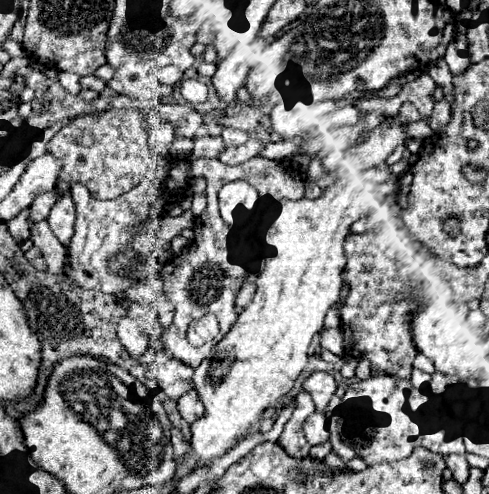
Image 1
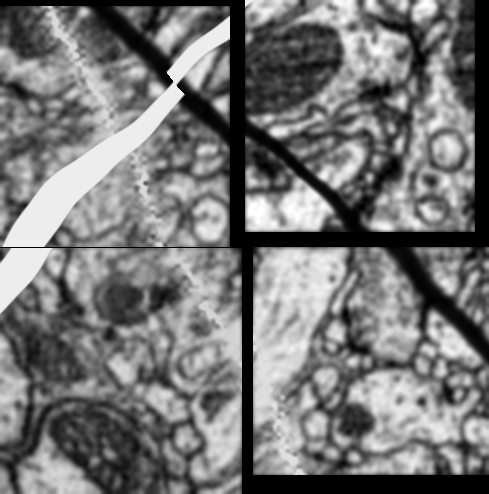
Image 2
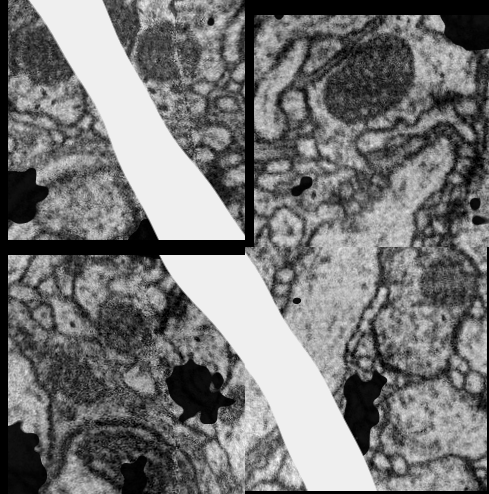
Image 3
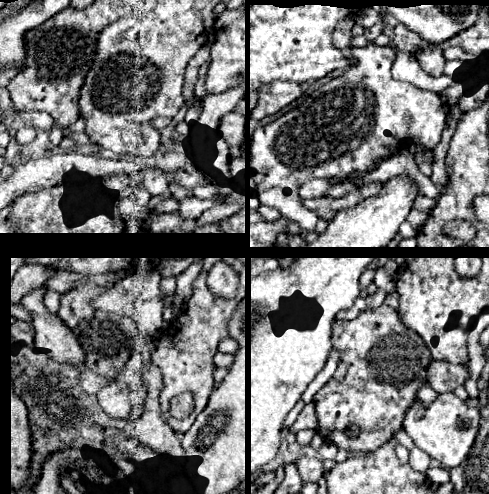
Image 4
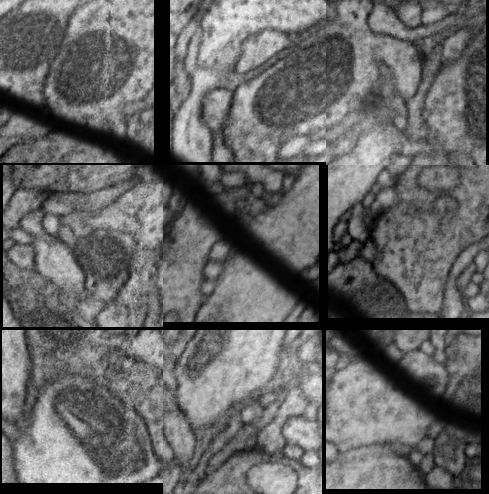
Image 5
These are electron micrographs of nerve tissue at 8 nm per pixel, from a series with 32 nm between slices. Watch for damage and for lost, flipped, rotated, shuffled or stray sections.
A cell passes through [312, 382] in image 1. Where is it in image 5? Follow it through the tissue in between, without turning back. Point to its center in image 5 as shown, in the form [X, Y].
[315, 387]

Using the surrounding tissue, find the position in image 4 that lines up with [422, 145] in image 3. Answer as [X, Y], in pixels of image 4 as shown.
[375, 195]

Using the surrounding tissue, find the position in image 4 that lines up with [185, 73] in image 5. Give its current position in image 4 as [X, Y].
[197, 97]

